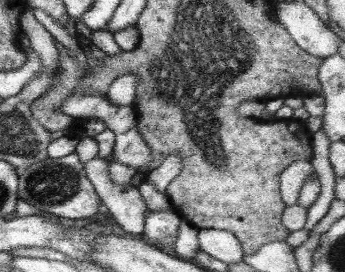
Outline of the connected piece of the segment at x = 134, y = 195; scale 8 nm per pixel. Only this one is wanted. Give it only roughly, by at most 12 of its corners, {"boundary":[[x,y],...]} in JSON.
{"boundary":[[109,162],[85,173],[116,226],[143,237],[144,189],[115,183]]}

